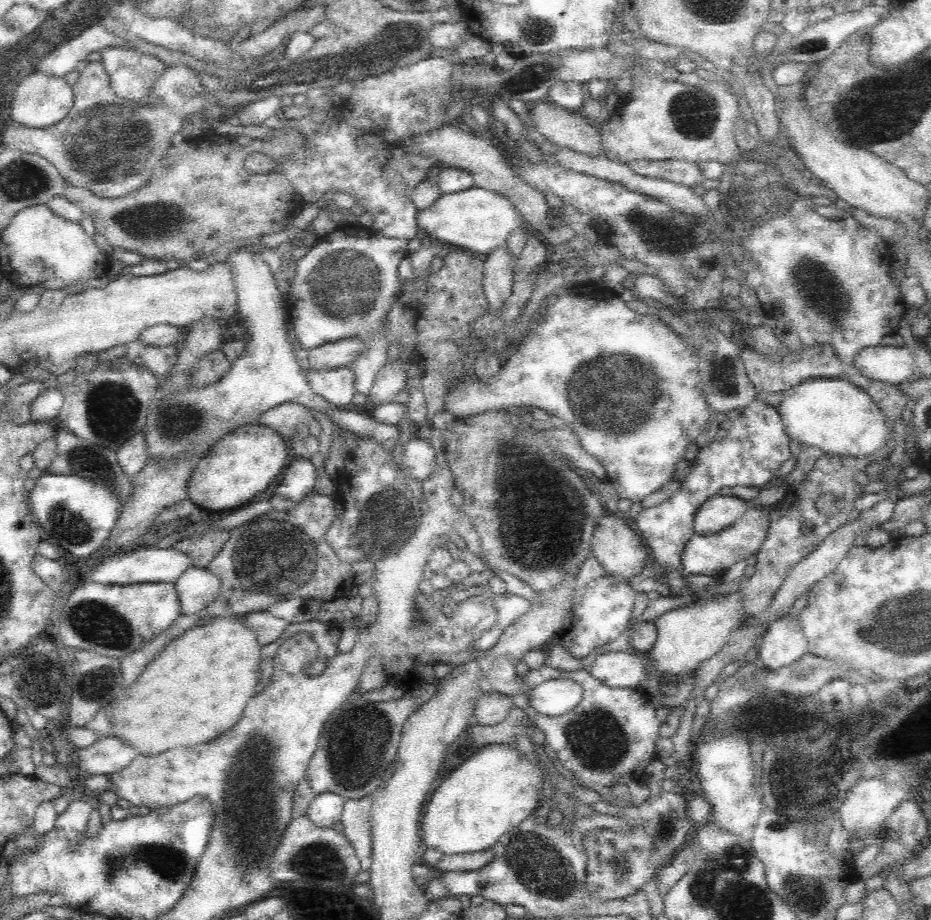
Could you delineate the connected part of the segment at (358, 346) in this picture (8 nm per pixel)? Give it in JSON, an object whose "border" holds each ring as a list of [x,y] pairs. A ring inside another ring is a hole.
{"border":[[[345,340],[327,342],[317,348],[308,350],[309,369],[330,370],[350,366],[359,358],[365,348],[362,340]]]}

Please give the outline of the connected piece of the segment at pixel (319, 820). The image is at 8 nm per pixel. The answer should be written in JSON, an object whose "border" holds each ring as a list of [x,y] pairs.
{"border":[[[318,794],[309,805],[307,815],[319,828],[339,827],[345,799],[338,794]]]}

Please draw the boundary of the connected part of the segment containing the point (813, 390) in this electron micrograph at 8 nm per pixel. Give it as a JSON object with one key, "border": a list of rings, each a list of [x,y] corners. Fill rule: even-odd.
{"border":[[[805,379],[798,386],[782,391],[782,400],[777,408],[782,416],[786,435],[790,440],[796,440],[808,446],[816,446],[829,455],[870,456],[891,438],[891,431],[884,419],[882,409],[876,405],[867,392],[846,380]]]}

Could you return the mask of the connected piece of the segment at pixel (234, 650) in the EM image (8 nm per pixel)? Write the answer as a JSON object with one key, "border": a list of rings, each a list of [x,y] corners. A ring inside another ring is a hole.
{"border":[[[211,618],[187,630],[170,642],[164,652],[146,666],[142,676],[138,676],[124,696],[118,698],[118,706],[112,708],[112,735],[134,747],[142,756],[154,756],[176,746],[196,746],[218,738],[238,722],[246,702],[256,694],[260,648],[262,645],[258,643],[256,633],[242,618]]]}

